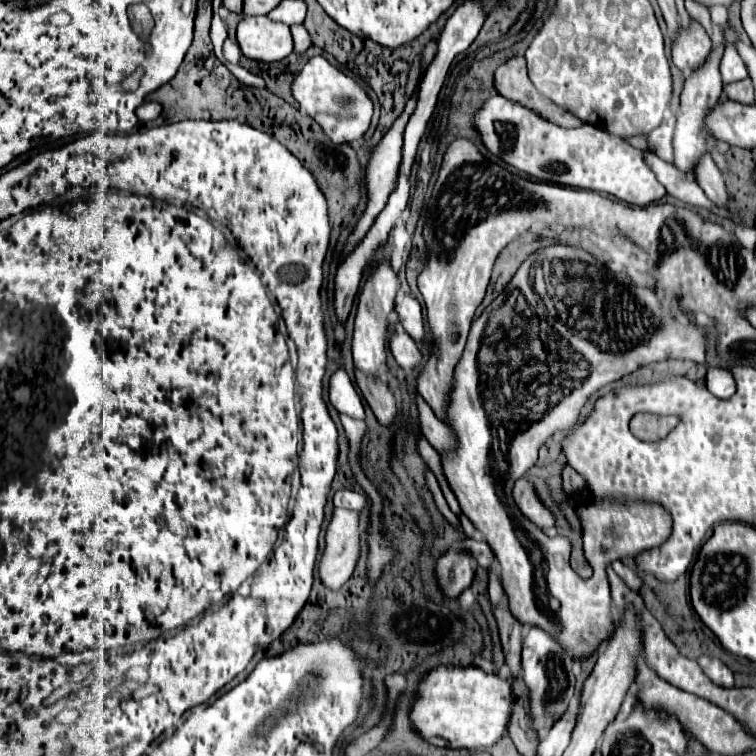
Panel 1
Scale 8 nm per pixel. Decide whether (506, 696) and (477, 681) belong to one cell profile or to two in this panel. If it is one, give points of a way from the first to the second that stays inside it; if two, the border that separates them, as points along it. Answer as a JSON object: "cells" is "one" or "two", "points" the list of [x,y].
{"cells":"one","points":[[494,683]]}

